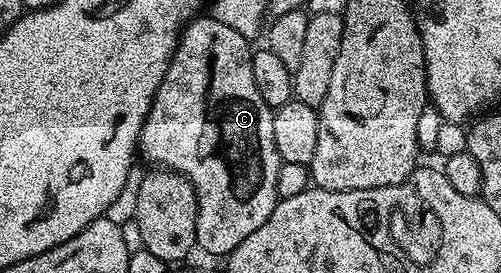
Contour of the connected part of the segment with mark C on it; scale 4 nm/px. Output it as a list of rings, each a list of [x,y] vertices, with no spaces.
[[[198,16],[186,23],[182,37],[178,40],[178,47],[174,50],[174,55],[170,58],[170,67],[152,100],[152,108],[144,120],[144,128],[138,137],[138,150],[147,158],[148,161],[154,162],[155,167],[175,170],[178,174],[183,174],[192,184],[196,192],[198,201],[198,215],[196,216],[196,236],[198,237],[197,249],[207,250],[210,254],[219,254],[225,256],[232,253],[236,244],[244,240],[244,236],[249,236],[272,216],[272,208],[279,202],[279,196],[276,192],[276,176],[278,175],[279,161],[276,152],[276,143],[272,140],[272,116],[274,110],[268,104],[264,104],[264,96],[256,89],[256,80],[252,77],[252,53],[251,43],[236,28],[228,28],[228,24],[220,24],[220,20],[209,16]]]

